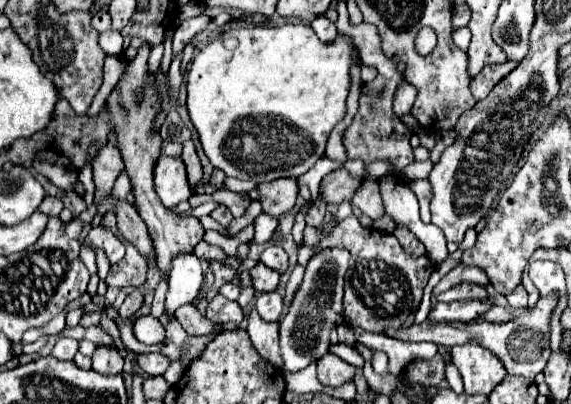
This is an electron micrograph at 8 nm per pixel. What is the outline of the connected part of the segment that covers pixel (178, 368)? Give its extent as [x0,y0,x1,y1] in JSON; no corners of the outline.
[164,360,184,386]

